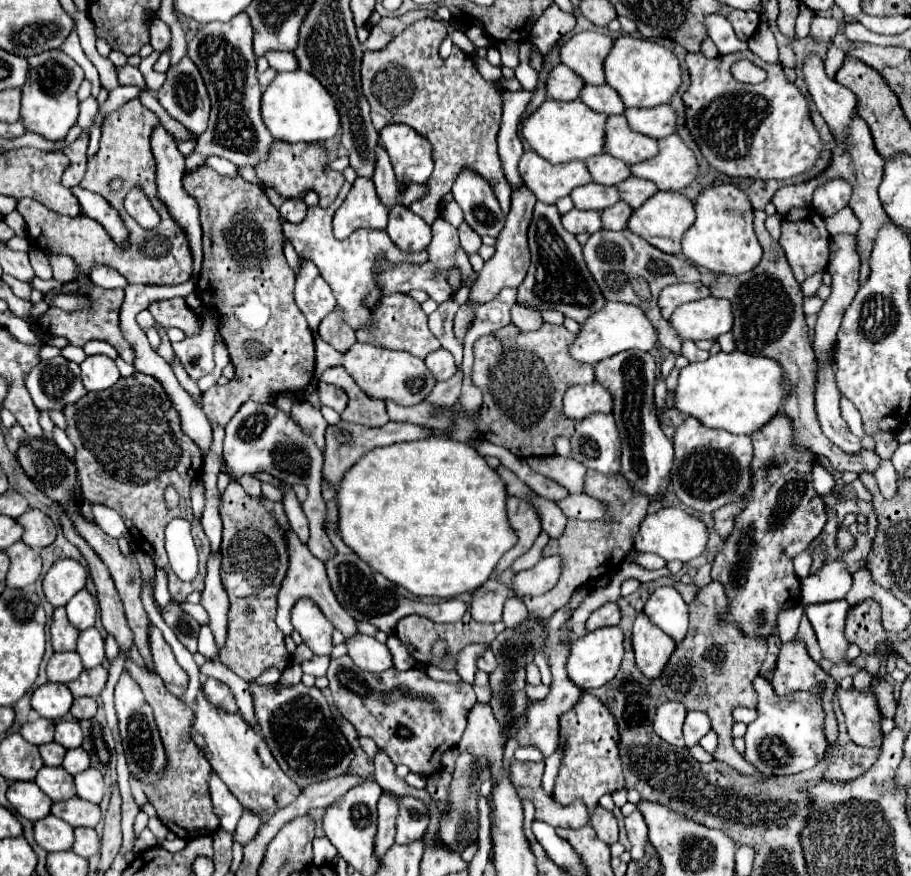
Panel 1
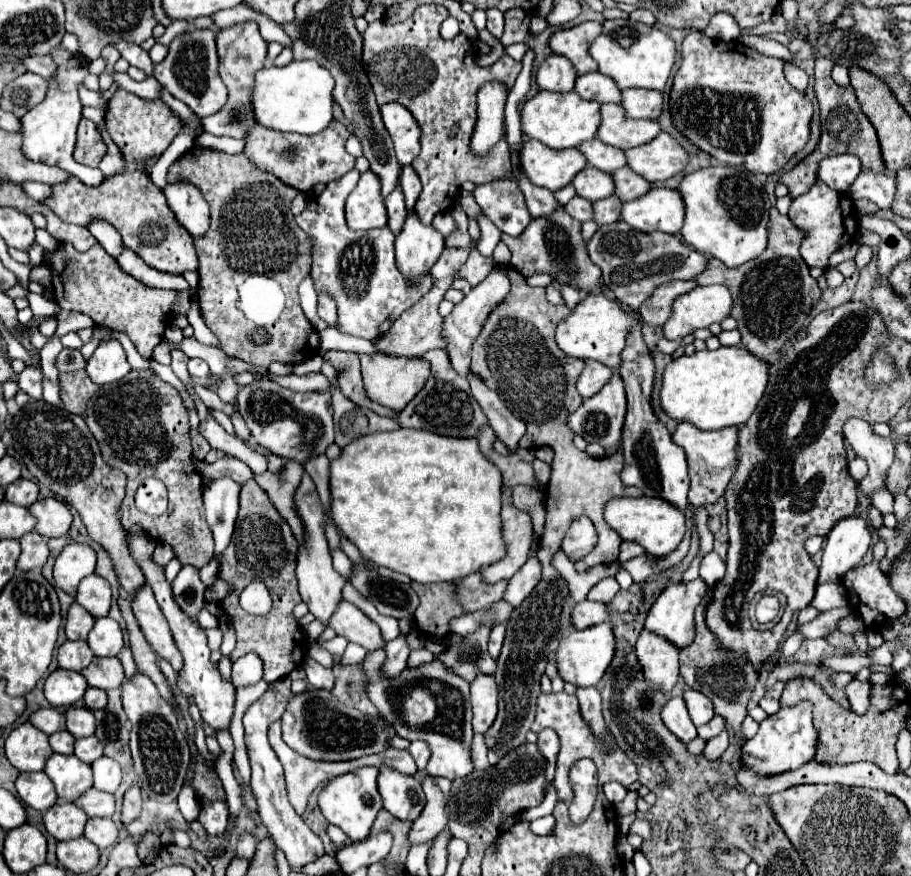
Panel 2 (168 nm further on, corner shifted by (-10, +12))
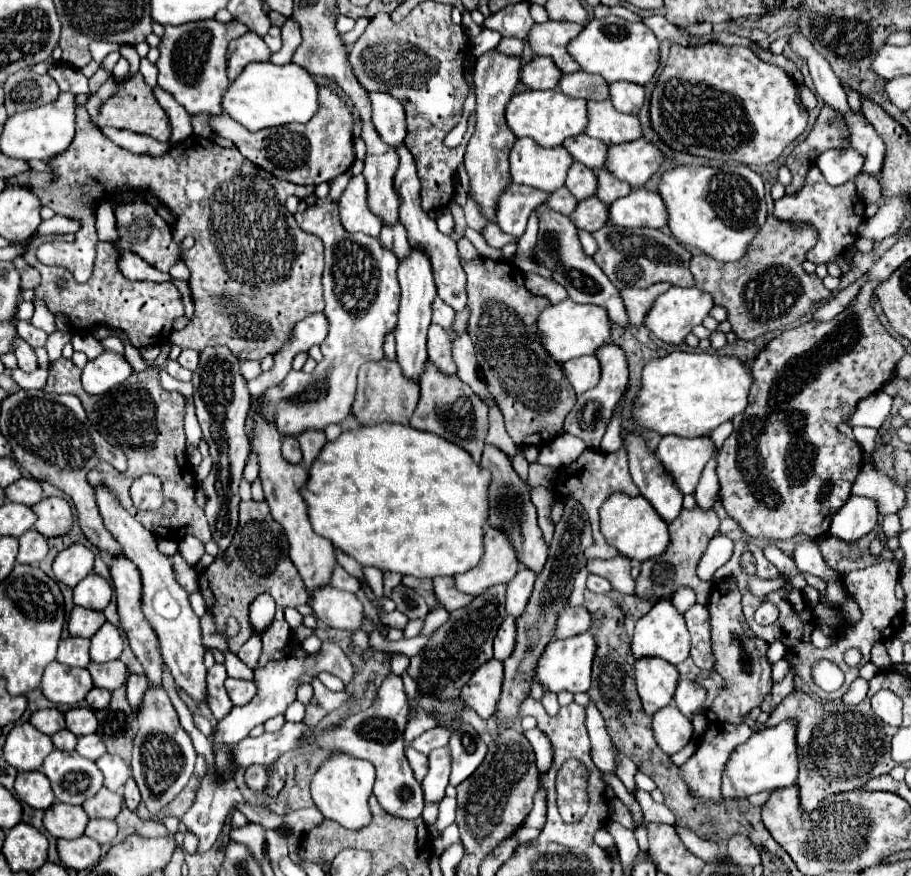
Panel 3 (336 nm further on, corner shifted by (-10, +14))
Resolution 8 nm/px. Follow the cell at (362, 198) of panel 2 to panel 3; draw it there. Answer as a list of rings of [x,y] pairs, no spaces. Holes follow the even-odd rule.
[[[361,174],[353,176],[345,192],[341,194],[339,216],[347,232],[363,232],[367,236],[379,236],[381,220],[367,208],[367,184]]]

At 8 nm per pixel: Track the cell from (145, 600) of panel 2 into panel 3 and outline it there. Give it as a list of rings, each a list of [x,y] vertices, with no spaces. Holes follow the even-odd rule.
[[[123,554],[113,556],[109,562],[109,574],[111,574],[111,582],[117,590],[117,610],[119,610],[119,620],[121,620],[121,628],[127,634],[127,640],[131,644],[131,650],[135,652],[135,656],[139,658],[139,662],[145,668],[145,674],[149,678],[149,684],[159,684],[161,682],[161,666],[163,666],[163,658],[159,652],[159,640],[151,628],[151,624],[147,622],[147,618],[141,612],[141,582],[139,582],[139,570],[137,566]]]

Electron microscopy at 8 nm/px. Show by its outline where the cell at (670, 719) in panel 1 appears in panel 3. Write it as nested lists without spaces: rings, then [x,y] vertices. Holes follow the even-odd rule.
[[[669,704],[653,716],[653,734],[659,748],[671,756],[691,740],[693,726],[691,720],[675,708],[675,704]]]

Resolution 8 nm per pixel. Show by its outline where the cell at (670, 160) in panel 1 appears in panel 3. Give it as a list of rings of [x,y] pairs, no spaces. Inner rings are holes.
[[[643,138],[615,144],[607,150],[605,168],[619,180],[627,182],[631,188],[641,188],[659,168],[661,154],[659,150],[645,142]]]

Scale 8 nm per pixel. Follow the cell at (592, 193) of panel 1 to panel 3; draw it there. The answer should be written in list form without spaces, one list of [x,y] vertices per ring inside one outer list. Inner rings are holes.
[[[573,162],[569,172],[567,172],[565,186],[577,200],[583,200],[583,198],[589,198],[589,196],[595,194],[595,190],[597,190],[597,176],[587,166],[583,166],[579,162]]]

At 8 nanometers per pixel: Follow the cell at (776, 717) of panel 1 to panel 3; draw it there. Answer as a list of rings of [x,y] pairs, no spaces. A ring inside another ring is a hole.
[[[787,720],[773,728],[757,730],[753,736],[735,748],[733,758],[727,762],[727,768],[723,772],[723,798],[727,800],[741,800],[749,798],[751,794],[759,792],[773,792],[777,788],[789,788],[797,780],[797,748],[795,748],[795,722]]]

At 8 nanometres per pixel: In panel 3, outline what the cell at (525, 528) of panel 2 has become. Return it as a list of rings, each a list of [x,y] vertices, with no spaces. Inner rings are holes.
[[[487,526],[483,536],[483,546],[485,552],[479,564],[465,574],[453,576],[457,590],[463,590],[463,594],[479,596],[489,586],[513,580],[513,576],[519,570],[515,548],[509,544],[505,534]]]

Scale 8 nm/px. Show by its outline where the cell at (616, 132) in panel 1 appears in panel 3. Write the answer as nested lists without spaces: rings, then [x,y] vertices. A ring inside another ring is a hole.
[[[589,100],[587,116],[589,116],[589,122],[587,122],[585,134],[605,142],[607,146],[641,138],[641,126],[637,116],[619,114],[611,106],[611,100],[603,100],[603,102]]]

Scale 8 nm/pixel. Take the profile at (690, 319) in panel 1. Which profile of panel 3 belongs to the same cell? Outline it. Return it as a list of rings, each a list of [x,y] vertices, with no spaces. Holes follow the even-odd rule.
[[[671,286],[667,292],[663,292],[651,306],[651,312],[647,312],[647,318],[643,322],[643,326],[655,334],[659,340],[669,342],[669,344],[681,344],[685,340],[685,336],[691,332],[693,326],[701,324],[703,318],[709,314],[709,310],[713,308],[713,298],[707,292],[701,292],[699,288],[691,286],[691,288],[679,288],[679,286]]]

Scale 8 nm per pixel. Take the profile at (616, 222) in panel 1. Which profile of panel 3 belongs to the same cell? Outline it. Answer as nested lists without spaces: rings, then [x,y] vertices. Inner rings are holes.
[[[591,196],[587,200],[581,200],[569,218],[575,224],[575,228],[595,232],[607,222],[607,206],[599,202],[599,198]]]

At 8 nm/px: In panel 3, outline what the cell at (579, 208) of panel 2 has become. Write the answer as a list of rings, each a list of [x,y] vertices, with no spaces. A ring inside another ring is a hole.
[[[563,186],[563,188],[555,190],[555,192],[551,194],[551,198],[547,198],[545,206],[551,206],[551,210],[557,210],[557,212],[569,216],[569,214],[575,210],[577,200],[575,200],[575,198],[569,194],[569,190]]]

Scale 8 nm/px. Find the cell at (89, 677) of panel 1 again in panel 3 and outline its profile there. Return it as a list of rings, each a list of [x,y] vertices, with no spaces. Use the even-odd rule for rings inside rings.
[[[113,660],[113,662],[105,662],[105,664],[97,664],[97,662],[89,662],[87,670],[91,672],[93,684],[97,688],[107,688],[107,690],[117,690],[125,684],[127,680],[127,668],[121,660]]]

